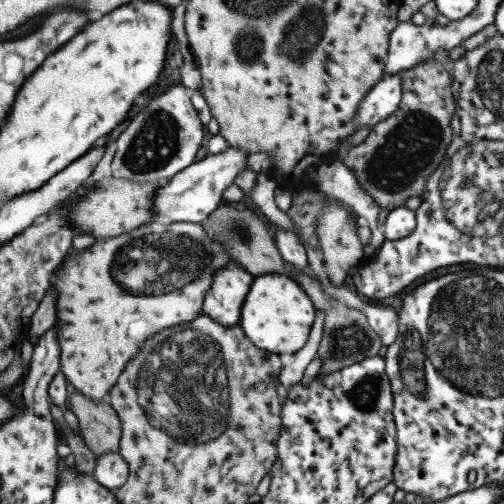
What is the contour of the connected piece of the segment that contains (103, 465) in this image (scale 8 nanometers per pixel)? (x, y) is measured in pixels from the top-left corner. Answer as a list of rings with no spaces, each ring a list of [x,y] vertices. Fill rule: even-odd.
[[[106,452],[97,456],[92,477],[97,484],[113,491],[126,481],[128,464],[119,456],[118,452]]]

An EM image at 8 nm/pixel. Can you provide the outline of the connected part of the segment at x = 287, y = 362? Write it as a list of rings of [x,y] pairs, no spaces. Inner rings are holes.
[[[316,310],[306,343],[292,357],[284,358],[283,368],[279,372],[279,384],[284,388],[291,388],[301,382],[305,368],[316,355],[316,350],[322,335],[324,312]]]

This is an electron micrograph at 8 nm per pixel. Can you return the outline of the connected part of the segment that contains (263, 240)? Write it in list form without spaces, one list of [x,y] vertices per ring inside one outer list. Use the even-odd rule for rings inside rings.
[[[221,202],[201,224],[205,232],[218,243],[225,245],[233,260],[237,260],[237,263],[253,277],[265,273],[282,274],[287,262],[281,258],[273,239],[267,235],[265,224],[251,211],[239,205]]]

